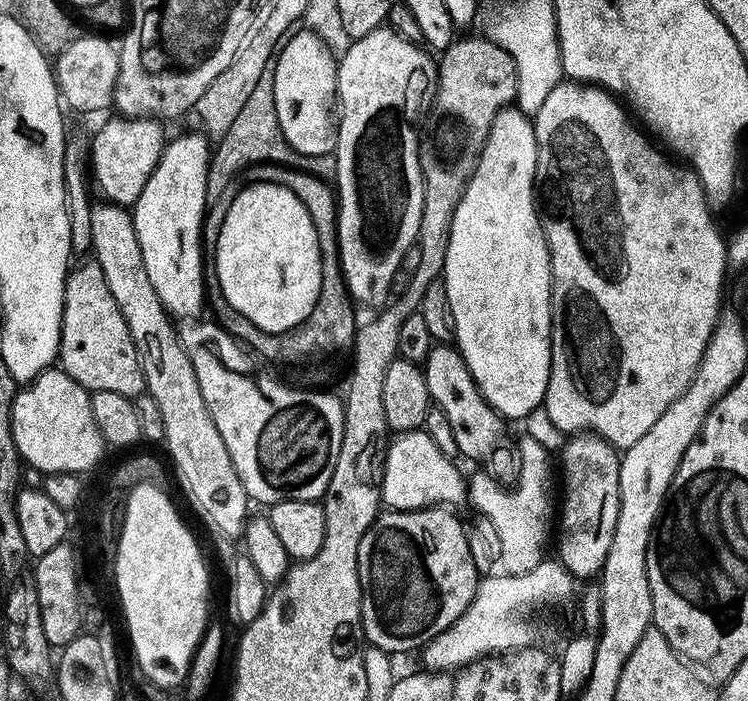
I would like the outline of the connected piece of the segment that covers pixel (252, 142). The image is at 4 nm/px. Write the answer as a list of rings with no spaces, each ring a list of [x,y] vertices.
[[[268,80],[256,88],[256,96],[248,100],[248,108],[244,108],[244,116],[236,120],[236,132],[228,136],[228,148],[224,152],[214,152],[208,161],[208,177],[206,178],[206,194],[209,201],[216,202],[220,196],[232,184],[236,175],[257,164],[283,165],[286,145],[284,136],[280,133],[278,126],[278,114],[274,106],[274,94],[268,96]]]

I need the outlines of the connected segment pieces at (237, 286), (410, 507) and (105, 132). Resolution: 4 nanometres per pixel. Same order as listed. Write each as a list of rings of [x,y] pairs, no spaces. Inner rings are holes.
[[[251,183],[229,201],[217,244],[218,282],[226,301],[254,326],[264,331],[286,332],[298,327],[314,310],[322,283],[322,258],[317,230],[308,206],[279,184]]]
[[[423,430],[399,433],[384,454],[380,498],[389,509],[413,512],[416,508],[457,506],[466,500],[466,476],[456,469],[457,461],[434,446],[434,438]]]
[[[115,118],[108,120],[90,140],[90,176],[100,187],[100,192],[109,204],[135,205],[142,194],[150,174],[158,166],[164,153],[165,125],[156,118]]]

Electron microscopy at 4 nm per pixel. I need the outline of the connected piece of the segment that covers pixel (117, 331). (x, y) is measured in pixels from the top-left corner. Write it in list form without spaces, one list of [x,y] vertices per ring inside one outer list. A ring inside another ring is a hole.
[[[85,259],[69,271],[64,291],[58,364],[89,393],[114,390],[114,394],[133,398],[145,395],[142,366],[134,350],[126,318],[122,318],[122,310],[118,310],[118,302],[114,302],[114,294],[110,294],[106,278],[102,278],[102,266],[98,266],[95,259]]]

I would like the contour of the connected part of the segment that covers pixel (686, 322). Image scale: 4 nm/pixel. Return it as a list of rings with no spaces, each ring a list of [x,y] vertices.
[[[561,82],[550,90],[542,110],[534,117],[536,130],[536,187],[538,215],[544,237],[548,243],[552,267],[552,365],[548,389],[542,407],[549,412],[554,425],[565,434],[595,434],[607,440],[613,448],[623,450],[634,446],[642,434],[666,414],[666,410],[688,389],[694,374],[700,369],[702,356],[710,342],[722,305],[724,271],[729,271],[725,237],[720,237],[712,221],[713,209],[704,197],[704,188],[691,167],[671,164],[650,141],[645,129],[635,119],[628,120],[625,105],[613,93],[579,82]]]

